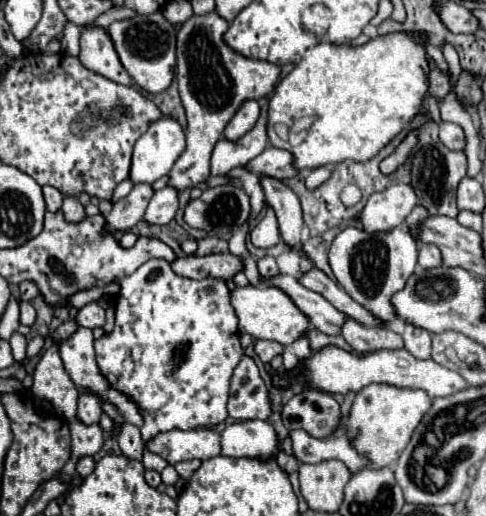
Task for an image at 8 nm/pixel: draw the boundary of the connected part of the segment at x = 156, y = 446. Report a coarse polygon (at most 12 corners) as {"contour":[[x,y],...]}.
{"contour":[[210,428],[168,430],[146,448],[168,464],[220,454]]}

